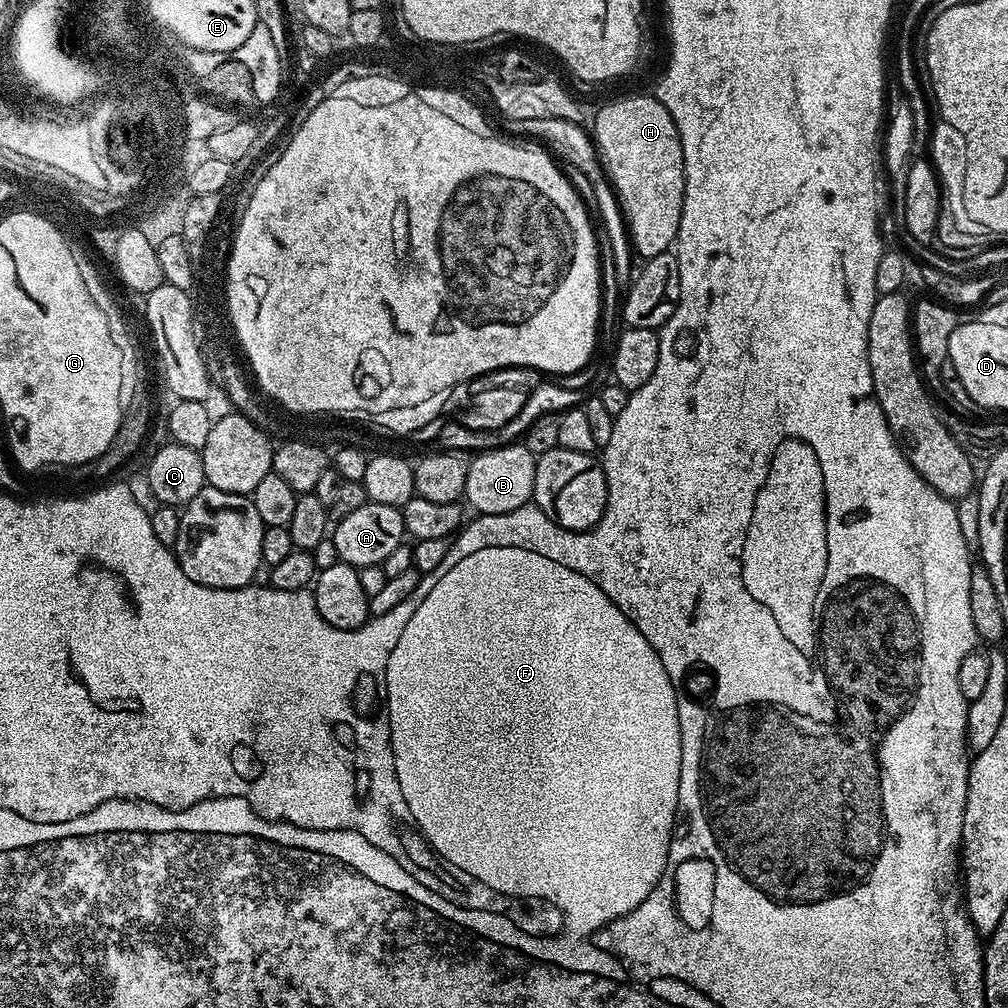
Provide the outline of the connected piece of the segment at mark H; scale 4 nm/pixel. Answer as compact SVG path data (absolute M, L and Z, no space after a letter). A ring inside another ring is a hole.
M652 94L624 96L621 100L612 100L609 104L602 105L596 116L594 143L598 149L599 161L611 181L620 211L623 212L627 238L635 255L647 258L669 251L676 242L684 205L684 147L674 118L666 106L662 106L662 102Z

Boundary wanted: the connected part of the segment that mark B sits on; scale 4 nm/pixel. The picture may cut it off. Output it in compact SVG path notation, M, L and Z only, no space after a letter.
M513 442L505 444L502 448L490 448L480 450L470 459L470 470L466 474L466 486L463 499L473 508L473 513L481 516L493 516L494 514L506 514L522 507L532 500L534 490L534 474L536 473L536 457L530 450L524 448L523 443Z

